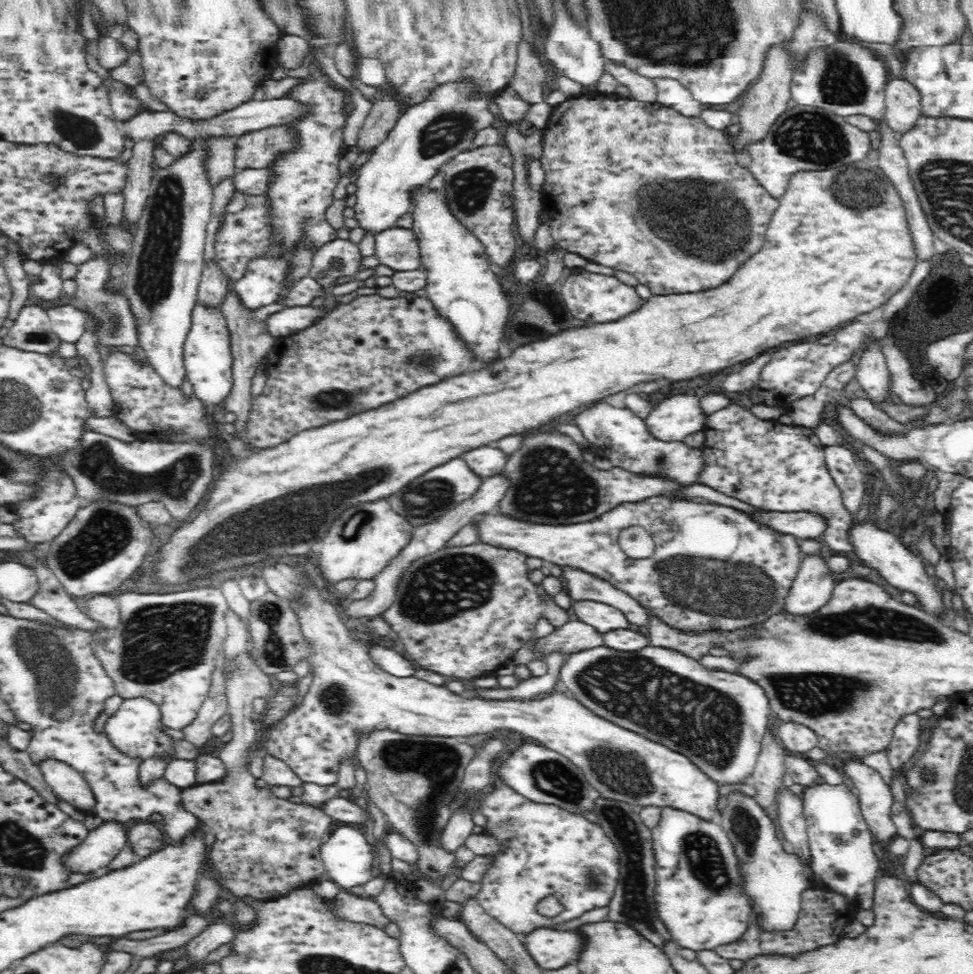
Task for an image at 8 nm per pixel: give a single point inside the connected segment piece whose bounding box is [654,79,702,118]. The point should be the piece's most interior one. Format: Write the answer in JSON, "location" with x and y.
{"location":[671,93]}

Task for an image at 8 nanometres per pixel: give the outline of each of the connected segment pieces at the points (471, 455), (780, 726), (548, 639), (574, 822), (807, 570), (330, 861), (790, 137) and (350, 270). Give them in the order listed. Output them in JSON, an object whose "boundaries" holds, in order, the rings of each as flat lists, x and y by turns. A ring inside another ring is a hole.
{"boundaries":[[[480,446,460,456,466,461,466,466,480,479,485,479,502,472,506,464,506,454,498,448]],[[782,721,777,724,776,736,783,748,789,753,797,752,807,754,814,748,819,747,819,739,814,729,798,724,794,721]],[[574,618,574,620,555,628,550,635,538,638,534,644,534,652,542,652,542,654,564,652,571,655,573,652,599,646,602,646,602,633]],[[501,781,495,784,492,792,488,792,480,800,482,802,478,803,476,812,488,818,484,826,484,837,494,842,495,848,499,848,483,856,487,858,486,868,480,880,482,888,475,897,487,915,524,938,534,929,574,920,588,910,610,904,614,888,618,884,619,856,618,849,601,824,592,823,583,815,571,814,552,804,531,802],[548,896,554,896,563,906,561,913,554,917,545,917,536,910,538,902]],[[819,552,803,554,802,566,784,600,782,613,791,618,805,618,820,610,833,594,832,572]],[[343,824,333,830,329,839,318,850,318,858,326,870,326,878,338,885,338,888,349,891,354,886,366,885,373,879,372,866,376,862,374,846,362,831]],[[797,105,794,108,787,108,772,124,762,136,762,140,747,141,743,150,747,151,752,157,752,162,747,166,749,171,756,177,756,180,774,197,779,199,788,180,794,173,800,171,819,171,834,168,839,170,842,166,851,166,851,164,862,161,872,150,872,142,867,132,861,128,850,124,845,117,829,113,827,110,816,107,804,107]],[[336,239,316,250,309,275,323,287,326,296,331,296,334,280,354,276,360,270,361,258,357,244]]]}

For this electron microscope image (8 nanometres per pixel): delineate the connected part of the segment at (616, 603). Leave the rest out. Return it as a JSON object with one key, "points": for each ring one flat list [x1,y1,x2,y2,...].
{"points":[[562,568,563,577,566,579,566,586,568,586,568,595,573,601,594,600,600,603,609,604,614,608,624,612,630,624,639,626,640,631,644,626,648,626,650,616,648,612,634,600,630,595,624,591,606,584,606,581,595,578,595,576,588,575,582,571,569,570,569,568]]}

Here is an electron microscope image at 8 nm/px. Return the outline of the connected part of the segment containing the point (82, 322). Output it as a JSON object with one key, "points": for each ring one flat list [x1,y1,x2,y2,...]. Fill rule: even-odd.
{"points":[[74,305,52,307,46,310,53,333,60,341,77,343,85,335,88,316]]}

